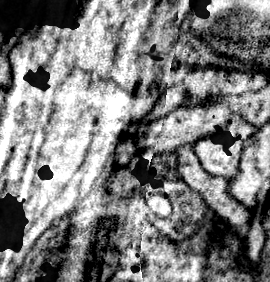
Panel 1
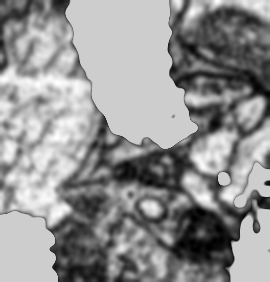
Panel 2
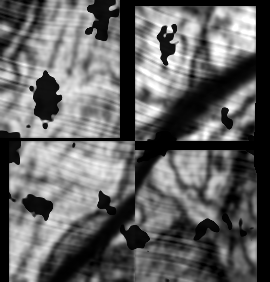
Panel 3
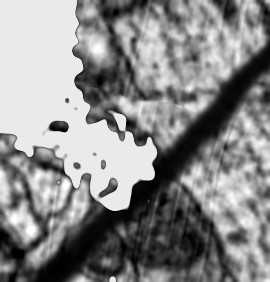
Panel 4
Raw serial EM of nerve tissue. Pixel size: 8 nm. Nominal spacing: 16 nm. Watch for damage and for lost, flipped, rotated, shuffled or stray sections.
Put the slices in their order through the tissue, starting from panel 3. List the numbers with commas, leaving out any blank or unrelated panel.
3, 4, 1, 2

